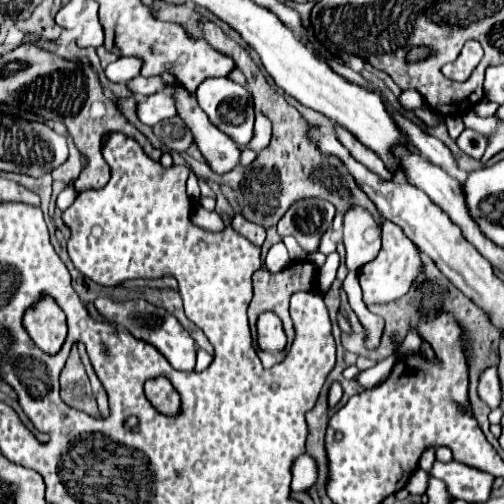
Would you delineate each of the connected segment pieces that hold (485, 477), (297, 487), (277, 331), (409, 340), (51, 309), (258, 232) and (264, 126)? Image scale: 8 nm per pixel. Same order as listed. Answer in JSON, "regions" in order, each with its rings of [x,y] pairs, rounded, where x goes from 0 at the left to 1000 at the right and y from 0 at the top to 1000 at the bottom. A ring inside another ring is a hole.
{"regions":[[[[905,913],[889,921],[865,917],[861,929],[853,933],[853,944],[881,952],[889,964],[889,976],[901,988],[913,988],[925,996],[964,996],[972,988],[972,976],[984,952],[976,940],[913,921]]],[[[609,901],[593,905],[579,925],[577,974],[611,976],[627,960],[627,917]]],[[[520,619],[508,639],[508,679],[516,694],[556,698],[567,694],[567,663],[560,635],[544,619]]],[[[813,655],[813,659],[806,663],[806,671],[802,671],[802,679],[798,679],[794,706],[802,706],[802,702],[813,702],[813,698],[825,698],[825,694],[833,694],[833,683],[837,683],[837,675],[829,671],[829,663],[825,663],[821,655]]],[[[83,587],[79,599],[48,623],[48,651],[71,687],[91,702],[119,698],[119,687],[135,663],[127,619],[95,587]]],[[[480,425],[464,429],[464,448],[468,456],[476,456],[476,464],[484,464],[492,476],[500,476],[508,488],[520,488],[524,472],[528,472],[528,456],[496,437],[488,437]]],[[[512,226],[508,230],[508,266],[504,266],[496,294],[516,302],[524,290],[536,286],[536,274],[540,274],[540,246],[532,234],[524,234],[524,226]]]]}

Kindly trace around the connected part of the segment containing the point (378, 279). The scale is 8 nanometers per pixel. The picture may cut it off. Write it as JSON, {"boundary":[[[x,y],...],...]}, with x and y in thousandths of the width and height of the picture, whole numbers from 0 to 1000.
{"boundary":[[[762,440],[758,444],[758,496],[710,544],[718,579],[722,579],[722,599],[726,603],[778,599],[778,595],[806,587],[813,571],[821,567],[829,544],[837,544],[837,536],[841,536],[841,524],[833,516],[833,496],[825,492],[825,484],[817,484],[786,444]]]}

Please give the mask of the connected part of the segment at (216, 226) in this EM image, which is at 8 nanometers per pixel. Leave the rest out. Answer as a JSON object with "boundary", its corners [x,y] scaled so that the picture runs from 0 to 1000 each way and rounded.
{"boundary":[[[389,413],[389,444],[419,460],[437,460],[444,454],[444,442],[429,421],[413,421],[401,413]]]}

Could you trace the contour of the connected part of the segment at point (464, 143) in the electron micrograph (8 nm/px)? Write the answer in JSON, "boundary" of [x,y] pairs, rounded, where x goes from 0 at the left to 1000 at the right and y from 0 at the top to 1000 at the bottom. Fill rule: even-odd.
{"boundary":[[[921,258],[913,266],[913,274],[905,278],[905,286],[913,290],[913,298],[921,306],[929,306],[940,317],[952,317],[960,298],[964,298],[964,290],[968,290],[968,274],[960,266],[948,266],[944,258]]]}

